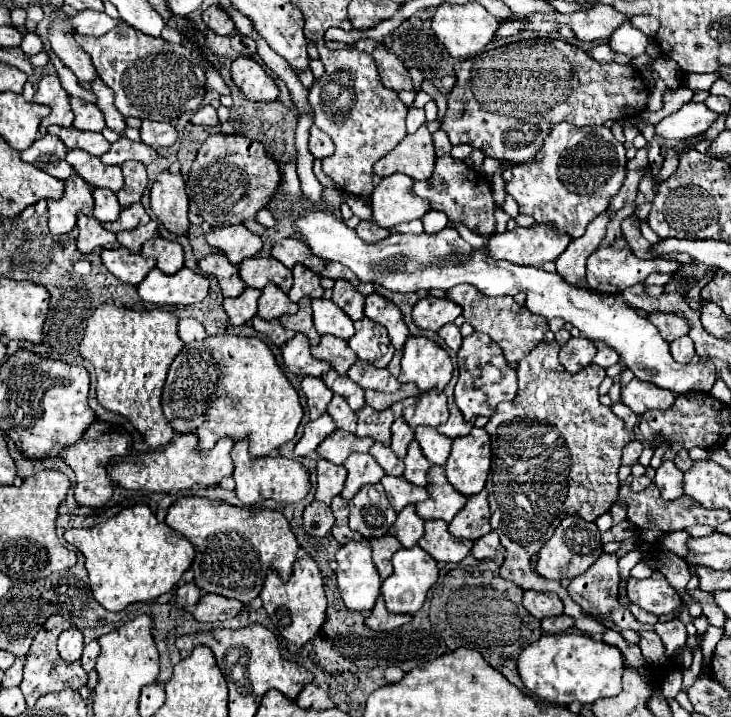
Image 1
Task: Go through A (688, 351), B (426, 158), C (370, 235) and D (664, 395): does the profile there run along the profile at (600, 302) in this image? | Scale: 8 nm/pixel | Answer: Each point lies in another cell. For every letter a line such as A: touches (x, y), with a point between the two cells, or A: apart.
A: touches (675, 359)
B: apart
C: touches (369, 243)
D: touches (655, 384)

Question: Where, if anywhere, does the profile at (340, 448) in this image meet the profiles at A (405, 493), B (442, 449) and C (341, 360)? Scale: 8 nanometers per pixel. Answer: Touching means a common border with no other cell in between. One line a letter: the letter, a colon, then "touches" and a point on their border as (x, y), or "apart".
A: apart
B: apart
C: apart

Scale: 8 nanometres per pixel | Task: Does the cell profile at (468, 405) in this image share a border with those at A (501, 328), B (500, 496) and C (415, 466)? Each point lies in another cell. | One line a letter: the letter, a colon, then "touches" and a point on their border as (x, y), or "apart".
A: touches (495, 342)
B: touches (510, 400)
C: apart

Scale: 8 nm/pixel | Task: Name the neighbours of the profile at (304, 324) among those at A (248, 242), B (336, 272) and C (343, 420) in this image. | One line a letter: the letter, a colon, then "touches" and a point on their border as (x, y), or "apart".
A: apart
B: apart
C: apart

